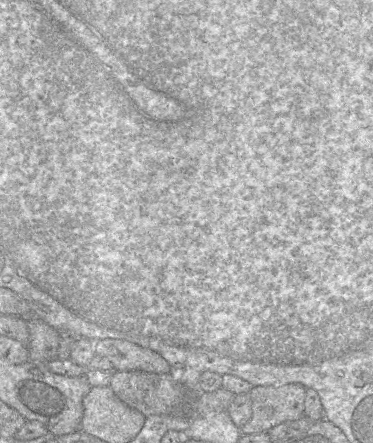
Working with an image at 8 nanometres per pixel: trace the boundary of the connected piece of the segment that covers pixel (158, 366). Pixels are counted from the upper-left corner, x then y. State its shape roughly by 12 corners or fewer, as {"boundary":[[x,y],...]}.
{"boundary":[[121,339],[94,343],[116,371],[169,374],[157,352]]}

